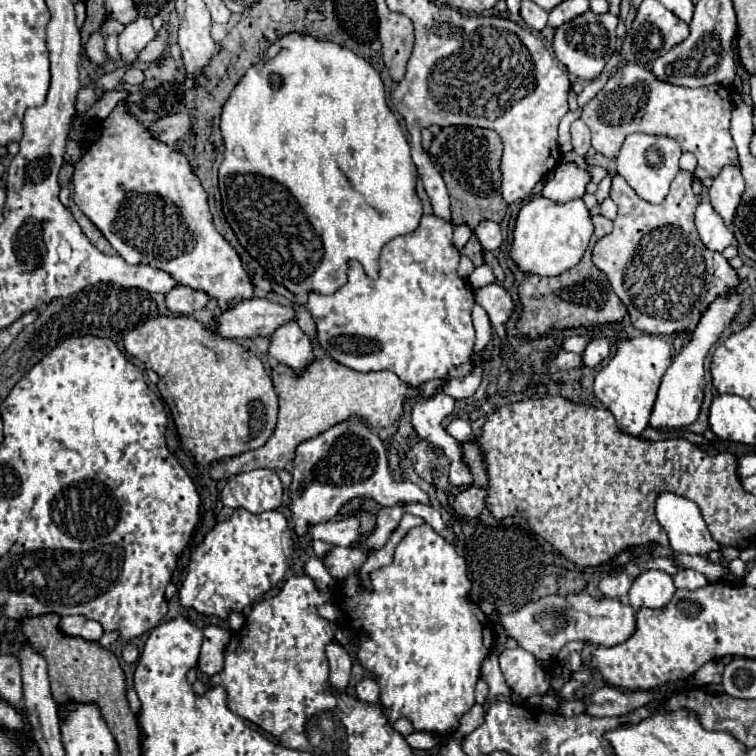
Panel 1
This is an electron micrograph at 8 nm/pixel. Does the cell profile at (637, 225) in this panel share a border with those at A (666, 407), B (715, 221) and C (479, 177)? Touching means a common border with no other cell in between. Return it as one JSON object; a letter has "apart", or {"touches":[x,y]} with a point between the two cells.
{"A":{"touches":[712,303]},"B":{"touches":[699,236]},"C":"apart"}

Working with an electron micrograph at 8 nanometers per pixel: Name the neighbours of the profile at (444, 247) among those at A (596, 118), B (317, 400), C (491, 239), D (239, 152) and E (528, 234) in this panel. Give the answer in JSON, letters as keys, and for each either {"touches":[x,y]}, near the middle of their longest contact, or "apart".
{"A":"apart","B":{"touches":[381,370]},"C":"apart","D":{"touches":[363,268]},"E":"apart"}

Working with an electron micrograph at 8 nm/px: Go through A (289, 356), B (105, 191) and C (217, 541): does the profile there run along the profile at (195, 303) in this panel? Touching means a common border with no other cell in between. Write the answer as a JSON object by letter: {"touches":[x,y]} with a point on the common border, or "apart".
{"A":"apart","B":{"touches":[196,289]},"C":"apart"}

